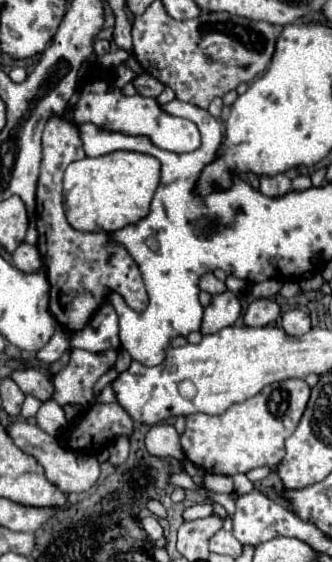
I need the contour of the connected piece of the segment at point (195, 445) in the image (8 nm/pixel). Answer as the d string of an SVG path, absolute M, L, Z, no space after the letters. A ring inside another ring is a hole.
M289 378L277 384L269 384L253 398L233 404L219 416L191 414L187 416L187 428L181 436L185 458L211 474L239 474L257 466L269 466L277 470L285 456L285 440L291 436L303 416L309 400L309 384L301 378Z

